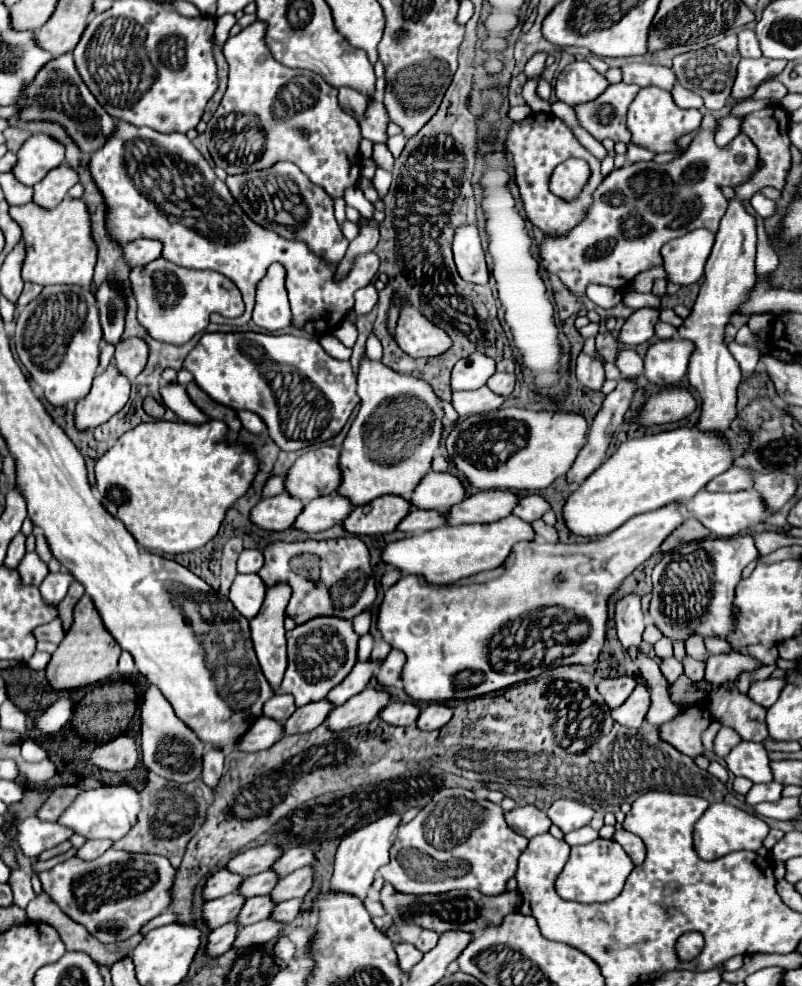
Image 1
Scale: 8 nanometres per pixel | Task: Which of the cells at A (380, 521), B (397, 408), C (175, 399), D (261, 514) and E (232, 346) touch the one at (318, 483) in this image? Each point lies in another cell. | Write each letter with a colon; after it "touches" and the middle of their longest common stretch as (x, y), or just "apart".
A: apart
B: touches (339, 471)
C: apart
D: touches (294, 497)
E: touches (318, 445)

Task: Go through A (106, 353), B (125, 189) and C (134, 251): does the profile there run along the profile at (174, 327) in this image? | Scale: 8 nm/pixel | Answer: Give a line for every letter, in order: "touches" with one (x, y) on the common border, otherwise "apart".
A: apart
B: touches (215, 272)
C: touches (145, 264)

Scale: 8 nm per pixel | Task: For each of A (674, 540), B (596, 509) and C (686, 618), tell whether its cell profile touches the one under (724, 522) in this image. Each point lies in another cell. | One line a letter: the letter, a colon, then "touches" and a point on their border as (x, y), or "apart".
A: touches (701, 523)
B: touches (693, 496)
C: touches (729, 536)

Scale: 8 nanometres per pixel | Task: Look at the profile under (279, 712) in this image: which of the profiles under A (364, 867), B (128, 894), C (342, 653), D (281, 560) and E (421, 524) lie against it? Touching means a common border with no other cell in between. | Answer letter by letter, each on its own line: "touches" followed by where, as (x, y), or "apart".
A: apart
B: apart
C: touches (291, 696)
D: apart
E: apart

